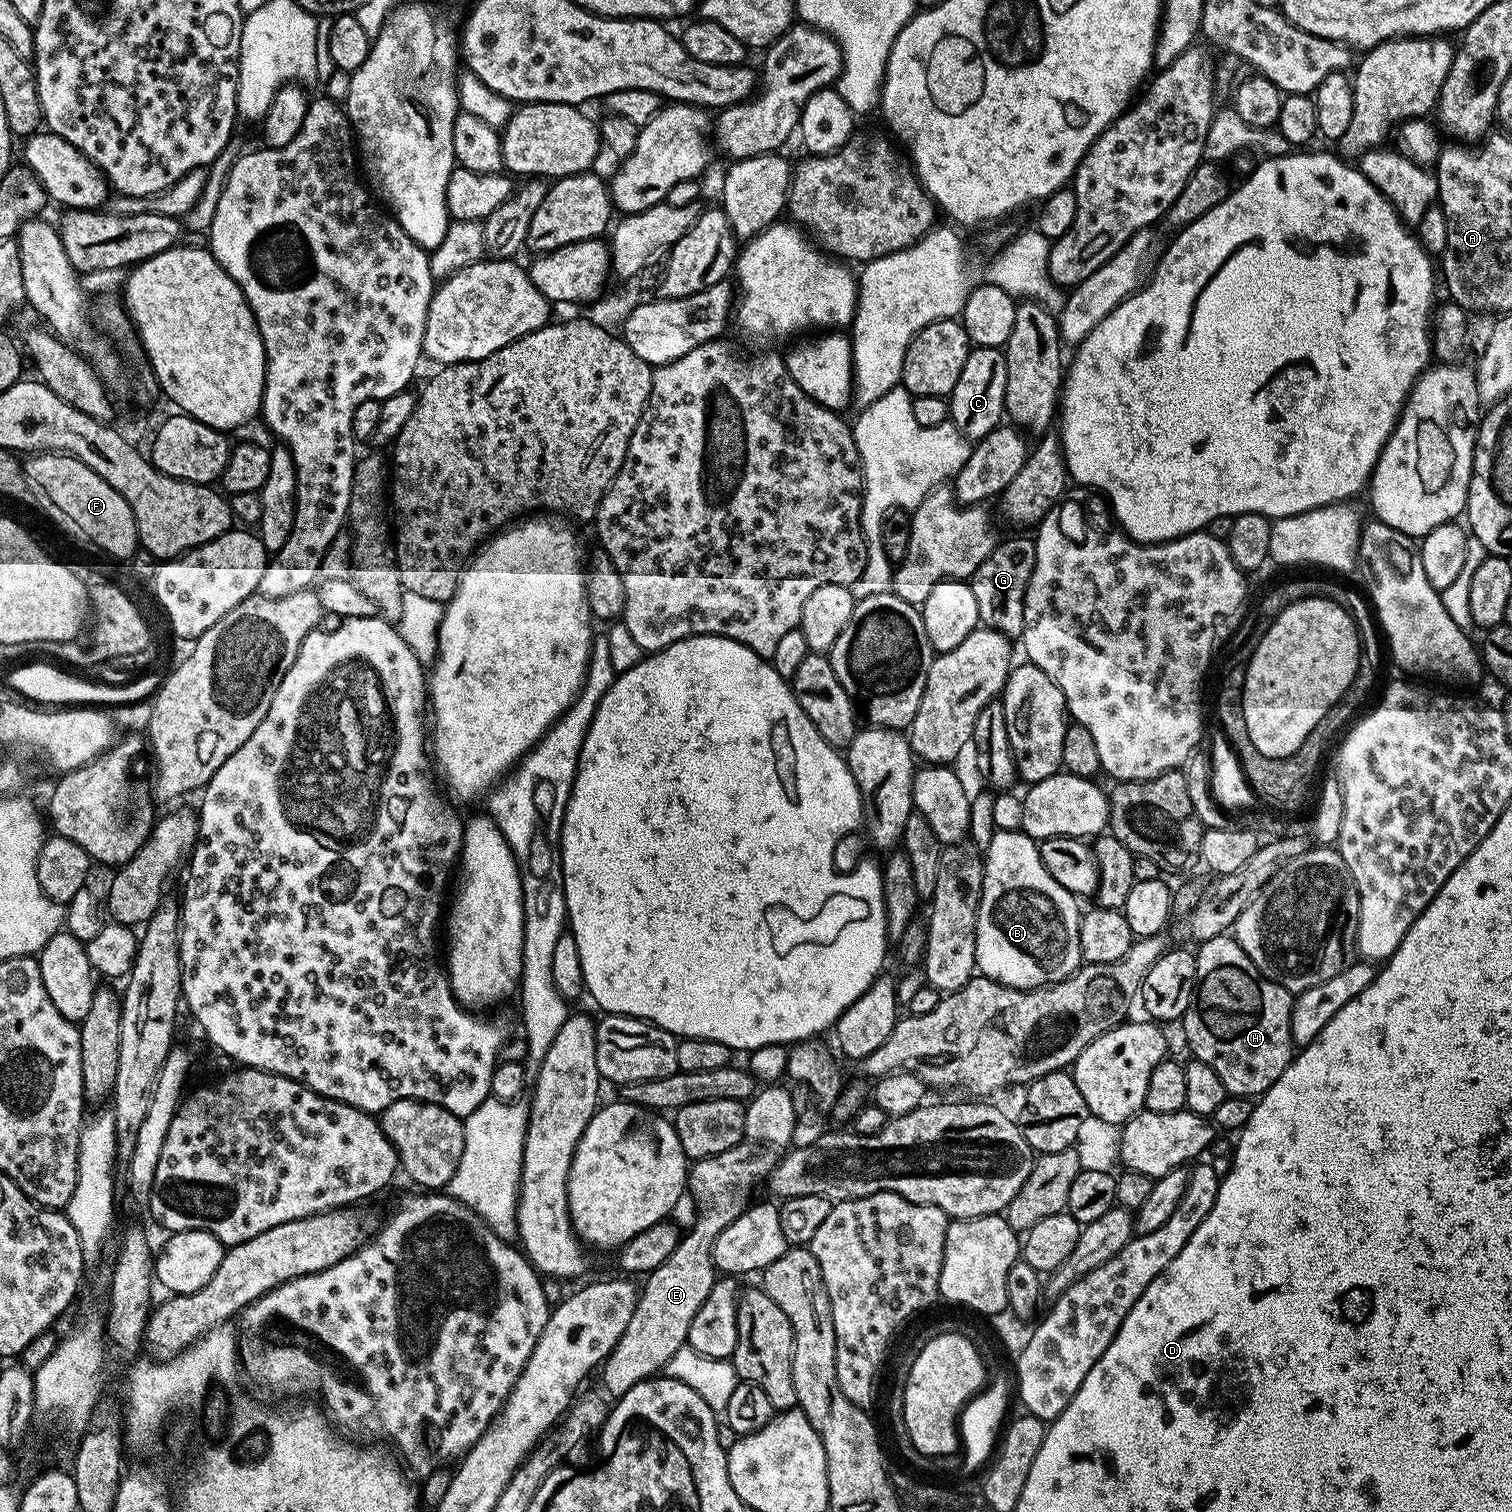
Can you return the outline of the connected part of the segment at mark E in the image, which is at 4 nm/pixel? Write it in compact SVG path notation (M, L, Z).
M741 1142L722 1154L714 1154L710 1158L695 1161L689 1167L686 1192L689 1197L692 1195L696 1199L696 1202L694 1201L695 1219L687 1231L681 1235L678 1246L674 1246L674 1254L670 1254L670 1258L666 1258L662 1266L647 1273L645 1280L648 1281L645 1282L644 1288L642 1284L642 1291L637 1295L634 1314L630 1314L630 1322L626 1322L626 1330L622 1338L618 1338L614 1350L602 1365L604 1388L612 1395L612 1398L625 1396L636 1384L642 1383L643 1380L651 1380L657 1374L663 1373L667 1369L670 1358L674 1358L674 1354L678 1354L678 1350L687 1345L690 1322L694 1322L694 1314L698 1314L702 1302L706 1302L706 1294L710 1294L710 1290L718 1279L718 1273L712 1261L714 1242L718 1234L722 1234L722 1230L726 1230L726 1226L730 1226L730 1222L734 1222L734 1218L738 1218L745 1208L749 1207L748 1195L759 1184L761 1186L767 1181L777 1161L777 1153L764 1144Z

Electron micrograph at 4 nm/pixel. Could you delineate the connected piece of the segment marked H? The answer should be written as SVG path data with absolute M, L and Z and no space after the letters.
M1231 935L1215 936L1203 941L1195 949L1195 954L1196 991L1192 993L1190 1006L1182 1017L1184 1040L1192 1051L1191 1055L1206 1062L1206 1066L1210 1066L1216 1071L1218 1078L1222 1078L1222 1086L1226 1086L1229 1096L1259 1098L1266 1090L1270 1090L1270 1086L1274 1086L1274 1082L1278 1082L1294 1055L1293 993L1265 978L1258 966L1250 962L1246 950L1242 950L1242 946L1238 946Z

